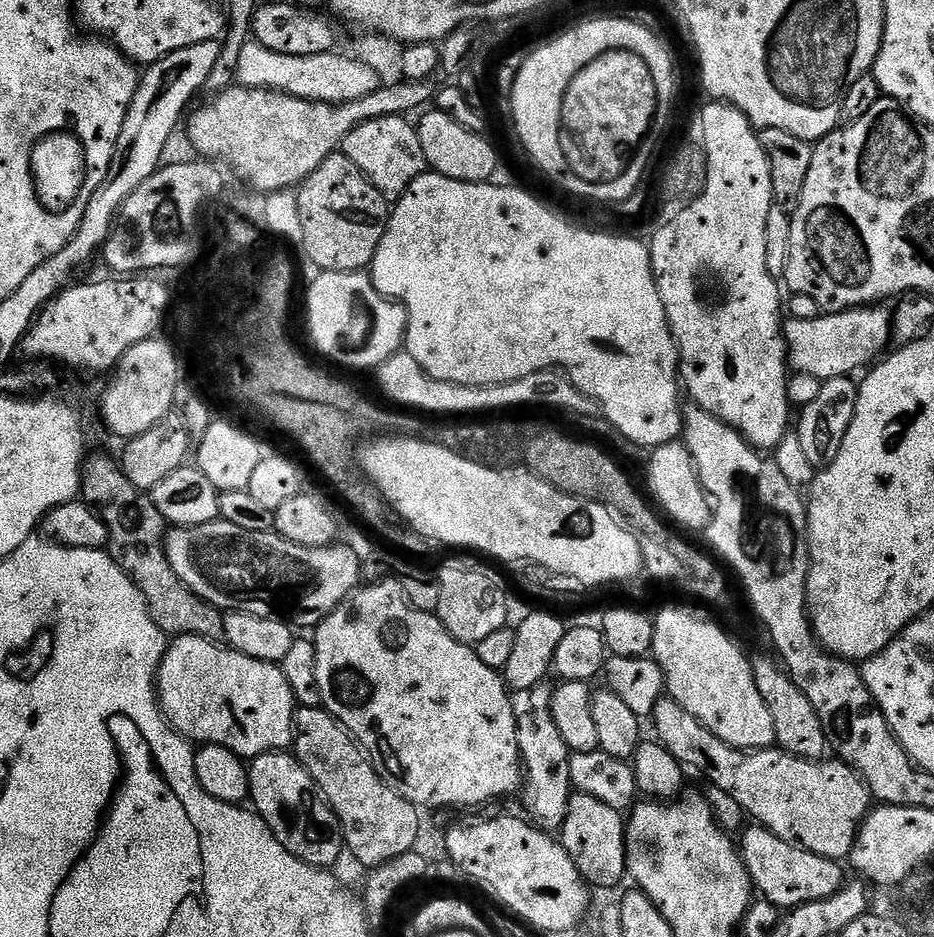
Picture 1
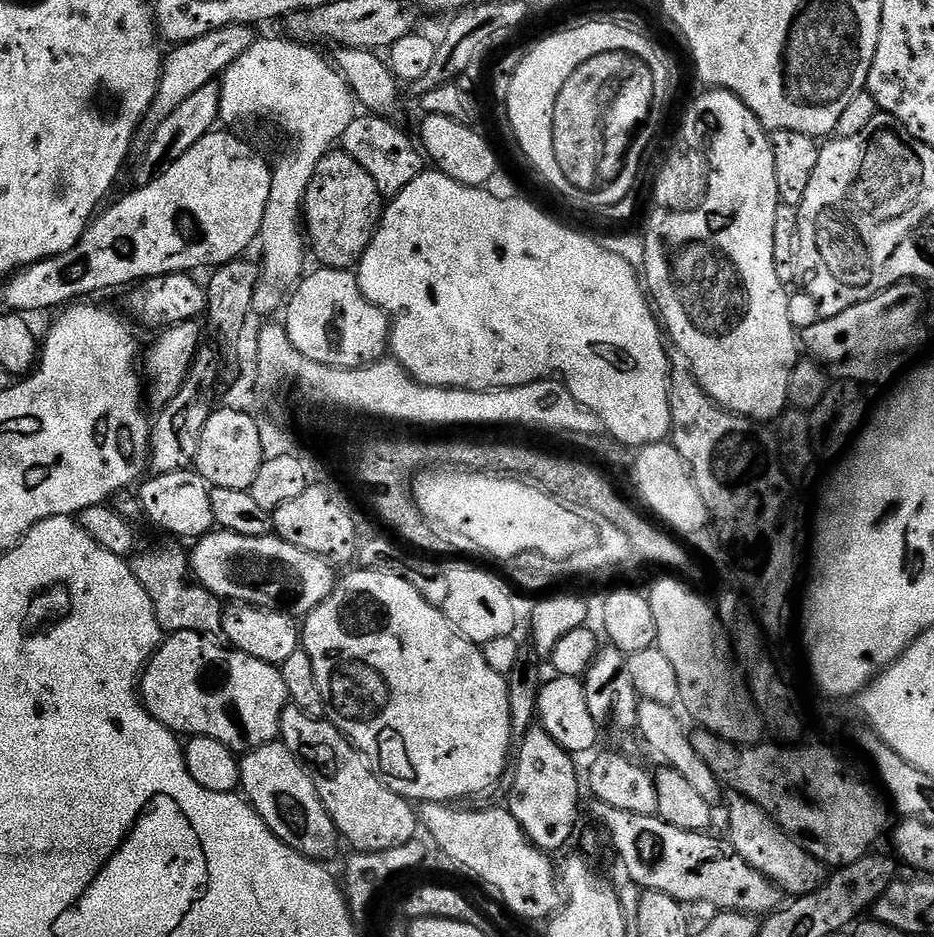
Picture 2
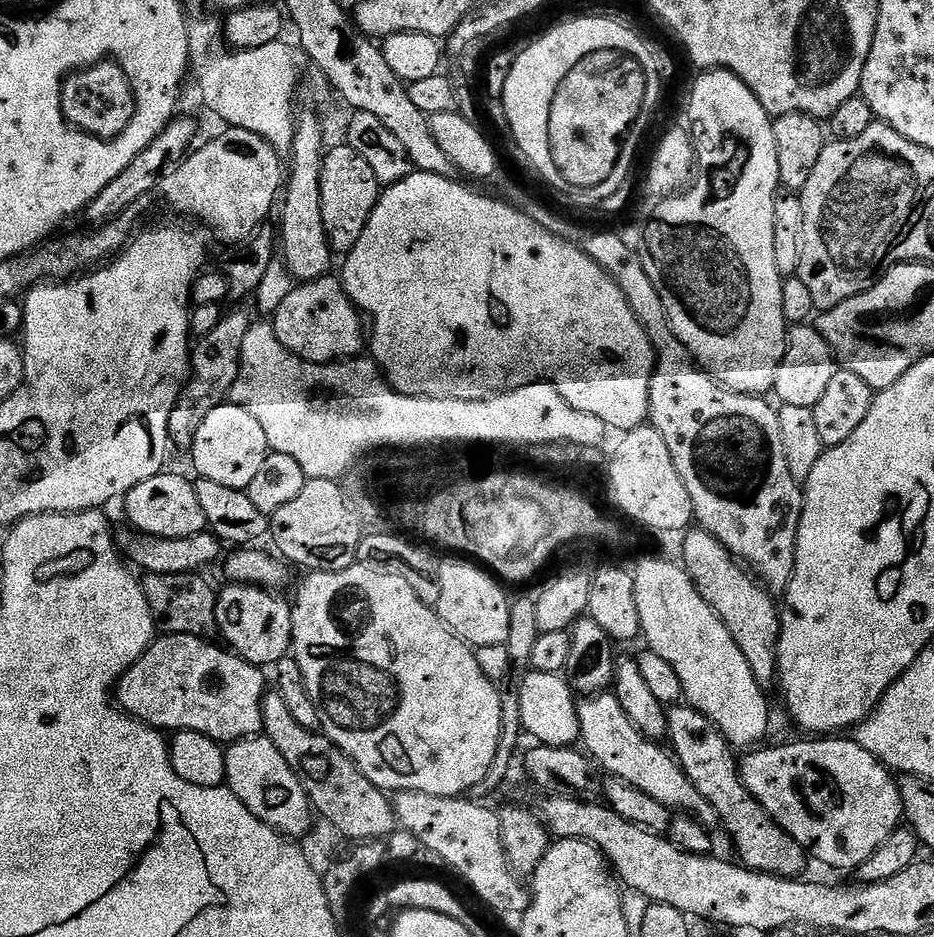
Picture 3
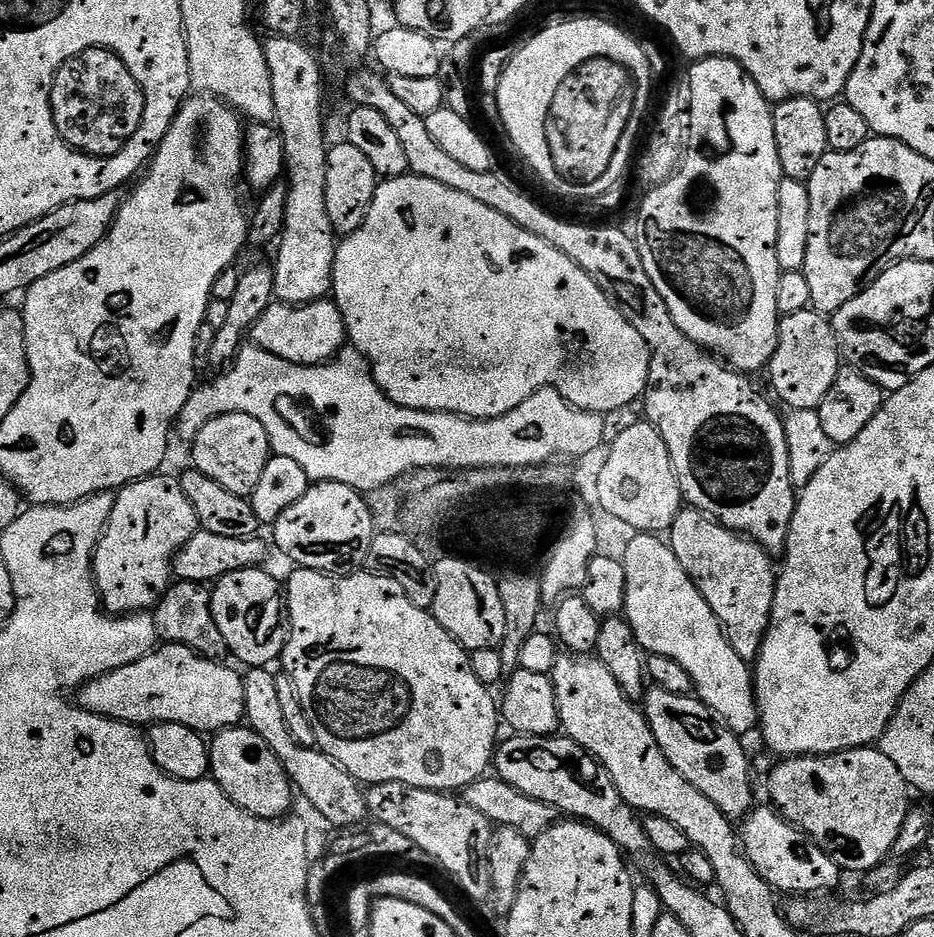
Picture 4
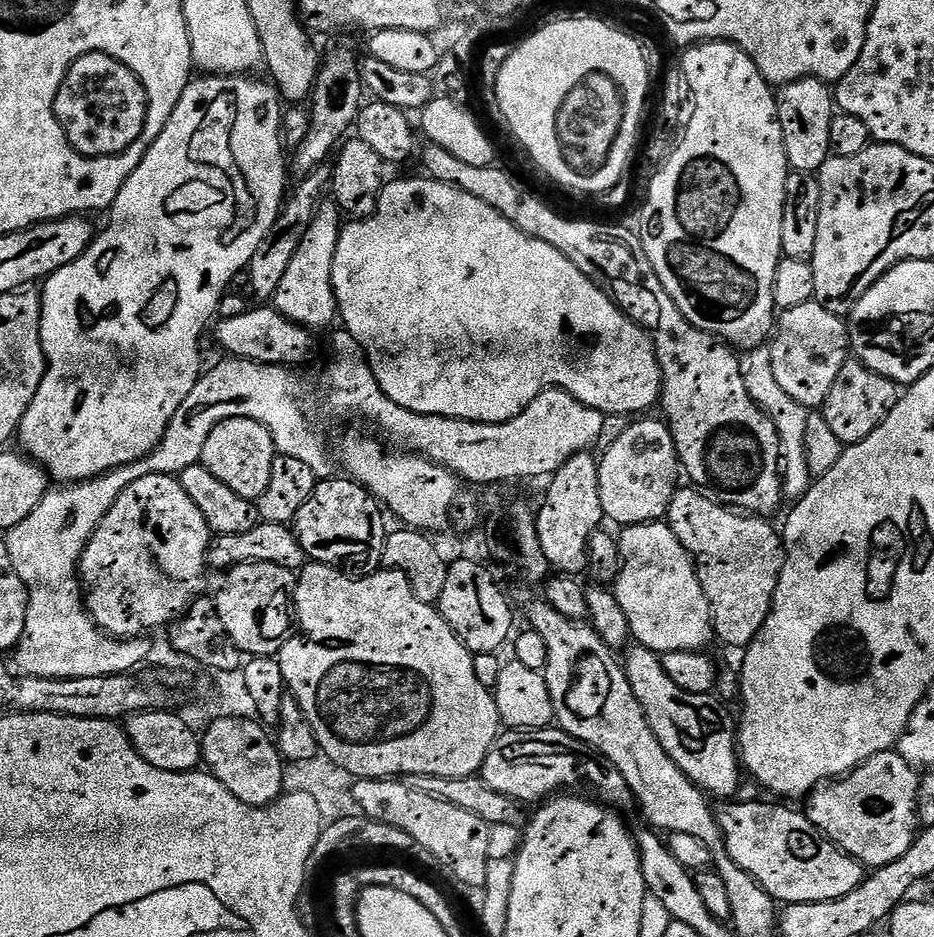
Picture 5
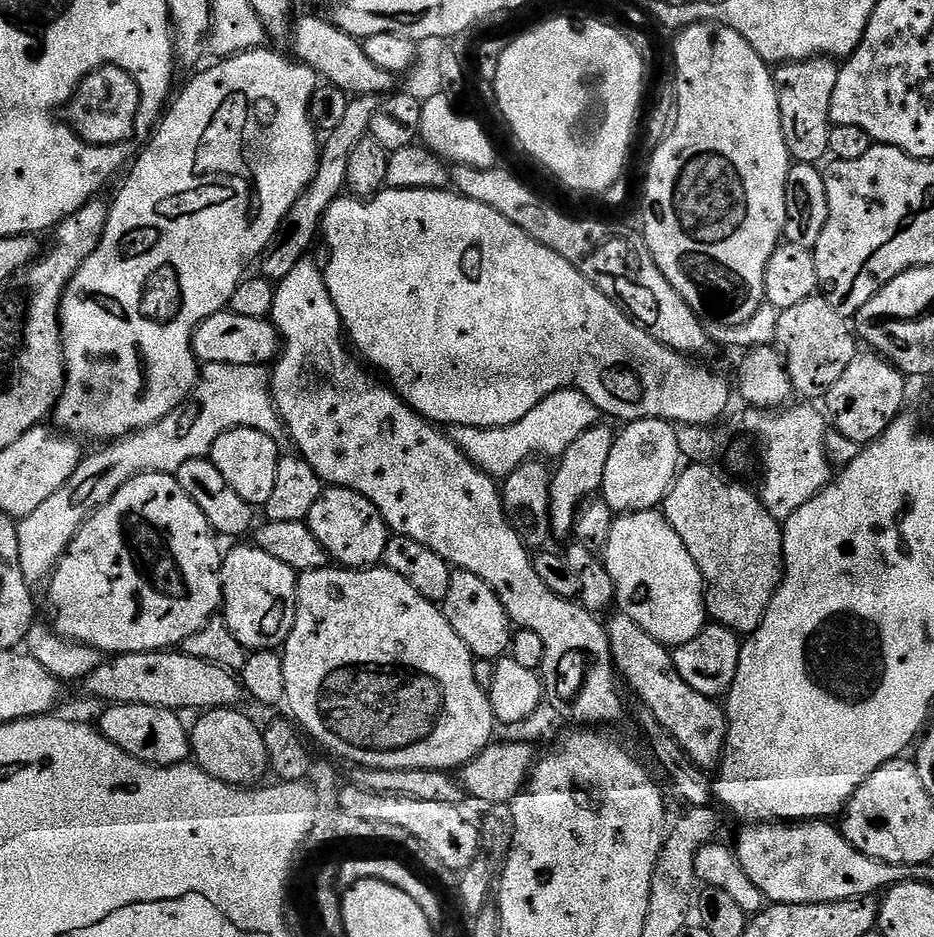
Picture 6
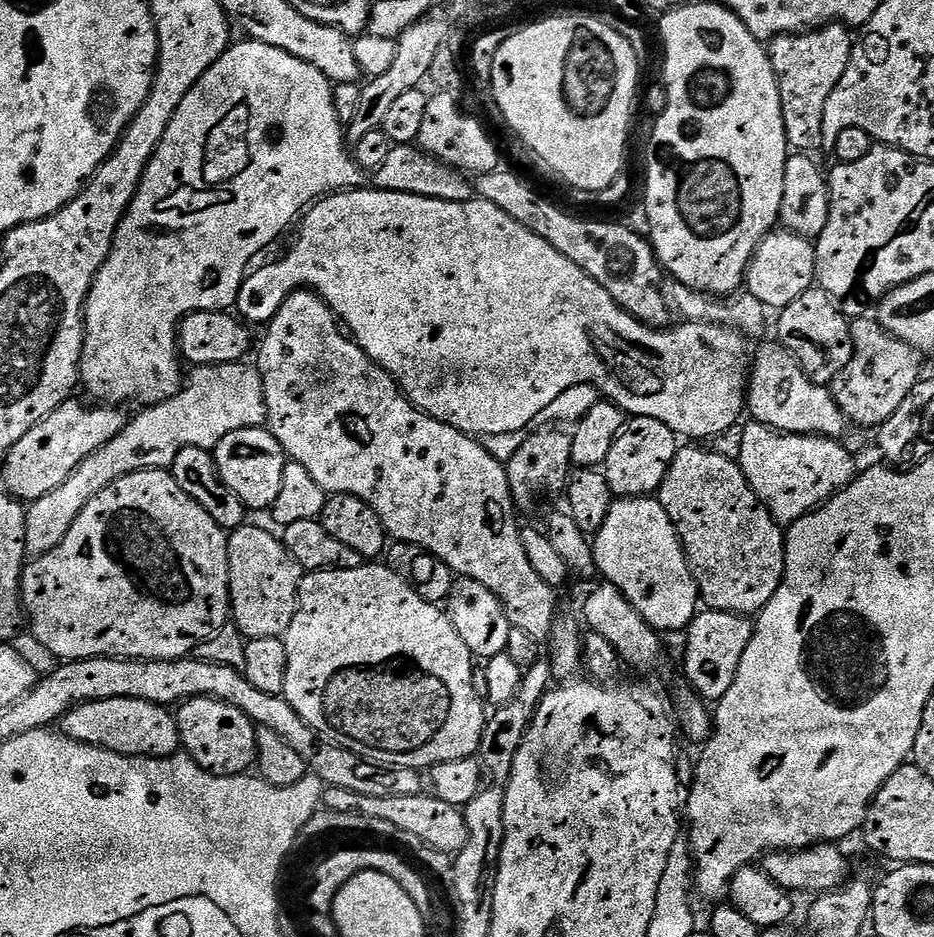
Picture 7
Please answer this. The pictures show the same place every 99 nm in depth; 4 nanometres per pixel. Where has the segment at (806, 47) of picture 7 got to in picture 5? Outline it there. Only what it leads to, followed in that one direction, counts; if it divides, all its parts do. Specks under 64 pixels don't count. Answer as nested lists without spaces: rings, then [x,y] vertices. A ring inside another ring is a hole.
[[[808,76],[805,80],[795,80],[783,85],[775,93],[776,113],[778,122],[782,126],[782,142],[786,150],[789,169],[793,172],[819,173],[820,167],[828,161],[832,155],[830,146],[830,122],[834,115],[834,92],[825,81],[816,80],[813,76]]]

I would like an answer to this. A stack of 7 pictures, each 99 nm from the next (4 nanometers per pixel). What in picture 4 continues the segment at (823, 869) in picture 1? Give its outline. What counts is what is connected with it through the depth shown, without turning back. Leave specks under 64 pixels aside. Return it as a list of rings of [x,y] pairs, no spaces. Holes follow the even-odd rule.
[[[649,687],[642,697],[642,711],[670,766],[674,766],[694,790],[702,790],[702,794],[706,794],[729,820],[743,821],[752,812],[754,802],[748,752],[738,733],[725,726],[710,706],[692,694],[670,694],[670,690]]]

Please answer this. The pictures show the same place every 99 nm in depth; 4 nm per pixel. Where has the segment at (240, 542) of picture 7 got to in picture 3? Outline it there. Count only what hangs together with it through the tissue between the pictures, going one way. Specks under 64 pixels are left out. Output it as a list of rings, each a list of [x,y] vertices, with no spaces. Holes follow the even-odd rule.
[[[229,583],[227,587],[221,587],[216,597],[216,627],[219,635],[224,635],[223,643],[236,655],[252,664],[275,666],[280,659],[289,655],[292,646],[292,604],[284,601],[280,594],[272,590],[234,583]]]

